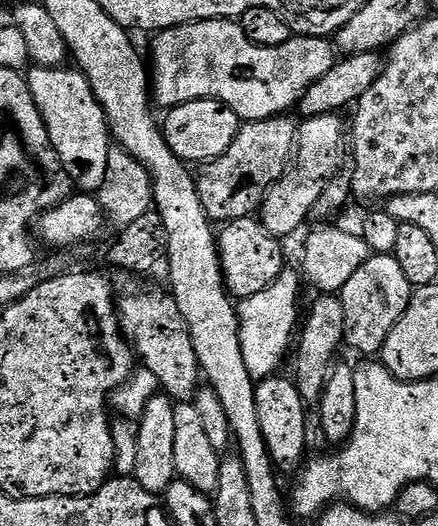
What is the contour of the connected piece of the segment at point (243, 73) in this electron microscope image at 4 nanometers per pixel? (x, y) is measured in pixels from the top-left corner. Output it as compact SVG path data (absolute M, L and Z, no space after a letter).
M231 18L202 20L161 30L152 42L150 90L164 108L216 98L244 122L275 118L297 105L305 92L338 61L328 38L293 36L278 48L254 44Z

